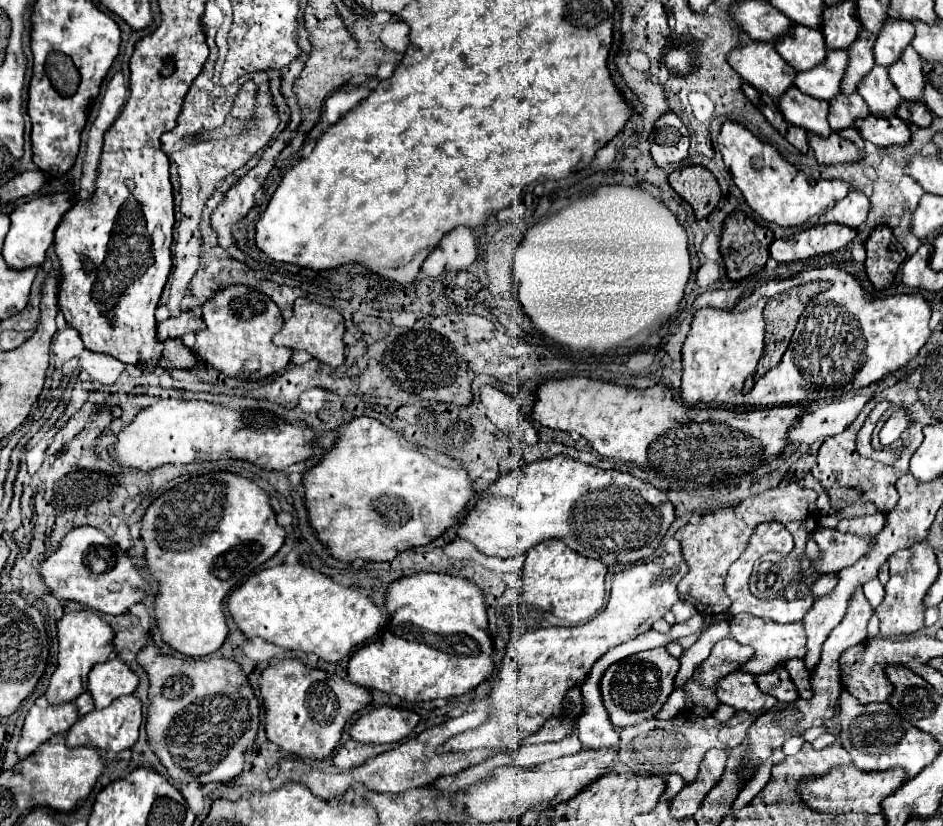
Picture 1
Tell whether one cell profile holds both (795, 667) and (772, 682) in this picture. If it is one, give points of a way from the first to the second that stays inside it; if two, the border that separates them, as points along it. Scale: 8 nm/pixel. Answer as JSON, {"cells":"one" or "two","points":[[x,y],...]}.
{"cells":"two","points":[[784,666],[787,673],[791,676],[793,683],[795,683],[797,693],[799,693],[801,698]]}

